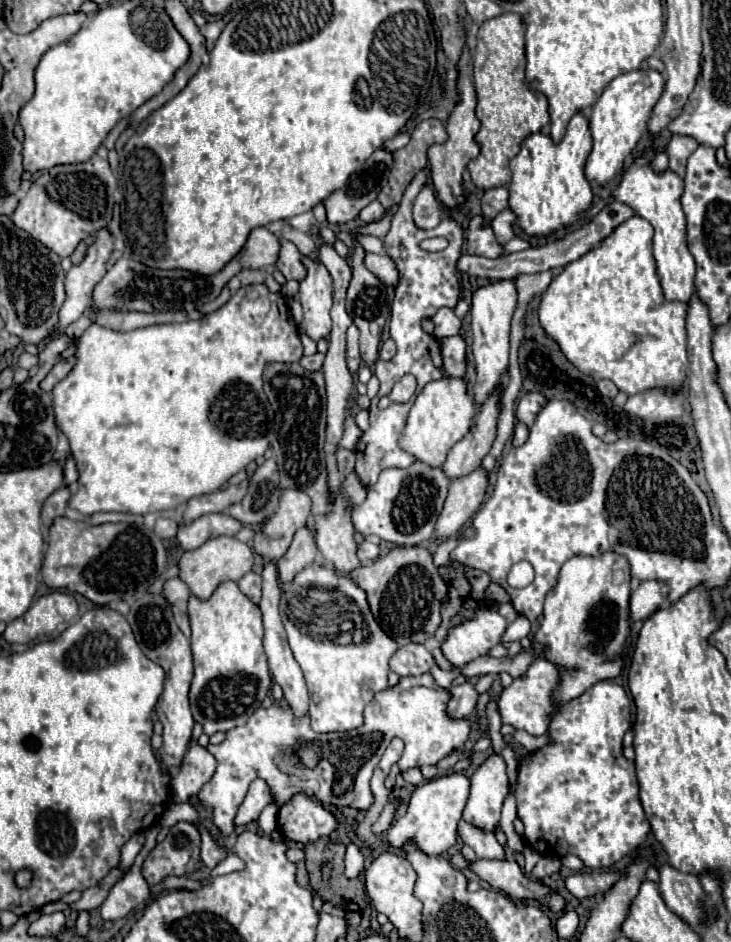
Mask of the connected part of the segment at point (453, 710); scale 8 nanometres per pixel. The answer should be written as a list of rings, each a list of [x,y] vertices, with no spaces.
[[[466,680],[460,686],[452,686],[450,692],[452,692],[452,698],[448,702],[448,714],[452,718],[464,718],[464,716],[474,714],[476,702],[478,702],[478,692],[470,680]]]

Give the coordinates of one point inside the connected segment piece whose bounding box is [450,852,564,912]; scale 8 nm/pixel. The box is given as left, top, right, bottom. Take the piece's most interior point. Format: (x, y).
(505, 875)

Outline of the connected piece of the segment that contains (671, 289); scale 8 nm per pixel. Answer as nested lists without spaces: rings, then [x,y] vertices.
[[[638,156],[624,172],[620,178],[618,188],[608,199],[600,200],[592,206],[586,213],[587,217],[594,217],[606,204],[612,200],[628,204],[634,214],[640,218],[648,220],[654,226],[654,258],[658,266],[658,276],[664,288],[666,300],[678,300],[678,302],[688,302],[694,294],[694,258],[686,248],[686,218],[680,206],[680,194],[682,194],[682,178],[672,172],[670,168],[664,172],[656,172],[652,168],[652,162],[644,156]]]

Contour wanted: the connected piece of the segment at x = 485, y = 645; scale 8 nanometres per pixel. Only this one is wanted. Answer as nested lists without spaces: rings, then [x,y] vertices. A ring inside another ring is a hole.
[[[480,608],[470,620],[448,630],[440,650],[452,666],[464,666],[494,648],[506,626],[508,622],[494,608]]]

